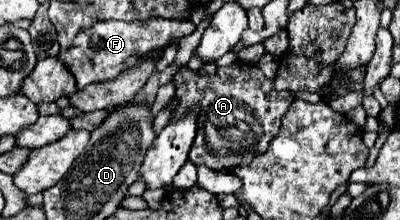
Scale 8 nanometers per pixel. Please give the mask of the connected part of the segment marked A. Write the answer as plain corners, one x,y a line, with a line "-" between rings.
235,62
227,68
219,68
219,72
215,76
199,76
197,72
189,70
189,68
179,68
179,72
173,78
177,90
175,90
175,98
179,100
179,108
173,116
173,120
177,120
179,116
183,116
183,112
187,110
187,106
191,104
199,104
199,122
197,122
197,138
195,144
191,148
189,160
199,166
209,166
209,168
235,168
237,164
247,164
249,160
253,160
253,156
259,156
261,152
265,152
265,148
269,146
269,140
273,140
273,136
277,136
279,126
281,126
281,114
285,114
285,108
289,108
289,104
293,102
293,94
291,92
277,92
273,88
273,80
265,78
265,74
255,66
255,64
247,64
247,62

